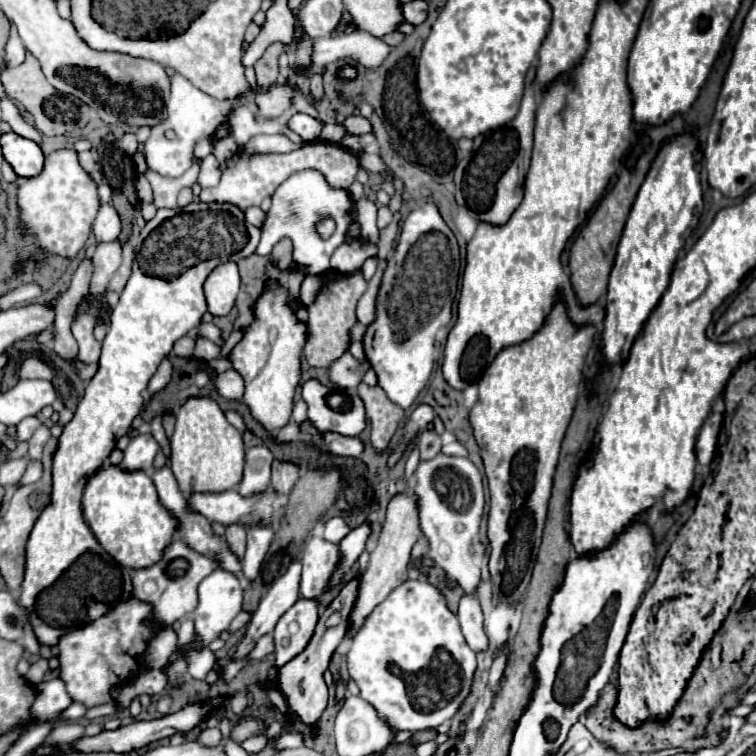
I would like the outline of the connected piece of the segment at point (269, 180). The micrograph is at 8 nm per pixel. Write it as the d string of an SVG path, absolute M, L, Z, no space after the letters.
M305 142L299 150L287 152L287 154L257 154L257 156L239 156L235 154L231 160L223 164L223 176L221 182L215 188L203 188L201 192L201 202L219 202L219 204L235 204L241 210L249 206L259 206L265 196L273 196L277 186L285 182L291 174L301 172L301 170L317 170L325 176L327 184L331 188L349 188L351 182L357 176L359 170L359 158L343 148L341 144L333 142Z

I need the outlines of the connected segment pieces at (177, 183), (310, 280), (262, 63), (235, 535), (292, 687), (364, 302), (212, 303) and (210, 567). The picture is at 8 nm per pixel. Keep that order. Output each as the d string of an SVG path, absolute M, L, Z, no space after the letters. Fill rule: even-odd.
M193 164L183 176L179 178L169 178L169 176L161 176L153 170L145 170L145 178L149 180L151 188L153 188L153 196L155 196L155 206L157 208L177 208L177 194L183 186L191 186L197 180L199 174L199 166Z
M305 276L303 284L301 284L301 300L305 306L311 304L311 300L315 300L317 292L319 292L319 276Z
M271 44L265 54L255 62L255 76L257 76L257 88L261 86L269 86L277 80L279 76L279 66L277 66L277 60L279 60L279 54L283 50L289 50L285 44Z
M229 526L225 530L225 540L227 540L227 546L229 550L235 554L235 556L243 556L245 554L245 528L243 526Z
M355 576L353 580L349 580L347 584L343 584L343 588L339 590L339 594L333 598L333 602L325 608L325 612L319 616L319 624L315 628L315 634L313 638L309 640L307 648L297 654L293 660L289 660L285 666L279 668L277 672L277 688L281 690L281 694L285 696L289 708L301 718L301 722L305 724L315 724L319 720L319 716L323 714L323 710L327 708L327 700L329 700L329 694L327 694L327 686L325 686L325 680L323 680L323 674L325 670L329 668L329 662L331 662L331 656L333 652L337 650L337 646L341 644L341 640L345 638L347 630L351 628L351 620L349 620L349 614L355 606L355 596L357 596L357 588L359 588L359 576ZM333 612L341 612L341 622L335 626L335 628L323 628L323 622L333 614Z
M385 258L379 260L379 268L377 268L377 274L369 280L369 288L367 292L359 298L357 302L357 322L363 324L363 326L369 326L371 320L375 320L375 292L379 288L379 276L383 274L383 264L385 264Z
M235 262L219 264L205 282L207 306L213 316L225 316L235 304L239 292L239 270Z
M175 538L171 546L165 550L165 556L157 564L133 572L135 596L153 606L153 616L161 626L171 626L175 620L181 620L185 614L195 610L199 582L217 568L217 560L199 554L197 550L189 548L183 540Z

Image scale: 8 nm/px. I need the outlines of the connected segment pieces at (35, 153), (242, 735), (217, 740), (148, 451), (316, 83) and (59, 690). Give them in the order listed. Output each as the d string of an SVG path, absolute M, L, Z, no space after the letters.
M9 132L1 136L1 146L3 146L3 158L11 164L17 176L33 178L43 170L45 158L41 148L33 140Z
M241 716L241 720L233 726L233 740L235 740L235 742L243 742L245 738L251 738L251 736L261 736L263 732L265 732L263 722L259 722L257 718L247 718L247 716Z
M207 728L199 734L199 742L205 746L219 746L221 744L221 732L219 728Z
M139 434L125 448L121 468L127 472L137 472L137 470L151 472L157 450L159 450L159 444L149 434Z
M313 74L313 76L311 76L311 98L313 98L313 102L321 102L321 100L323 100L321 74Z
M55 678L49 682L41 682L37 686L37 698L31 706L31 716L39 716L39 722L57 718L67 706L71 704L71 698L67 696L63 680Z

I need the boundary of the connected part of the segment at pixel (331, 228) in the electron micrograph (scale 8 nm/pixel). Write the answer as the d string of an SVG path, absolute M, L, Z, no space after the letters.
M323 218L321 222L315 224L315 230L317 230L317 234L319 234L323 240L327 240L327 238L335 232L335 222L333 222L333 218Z

